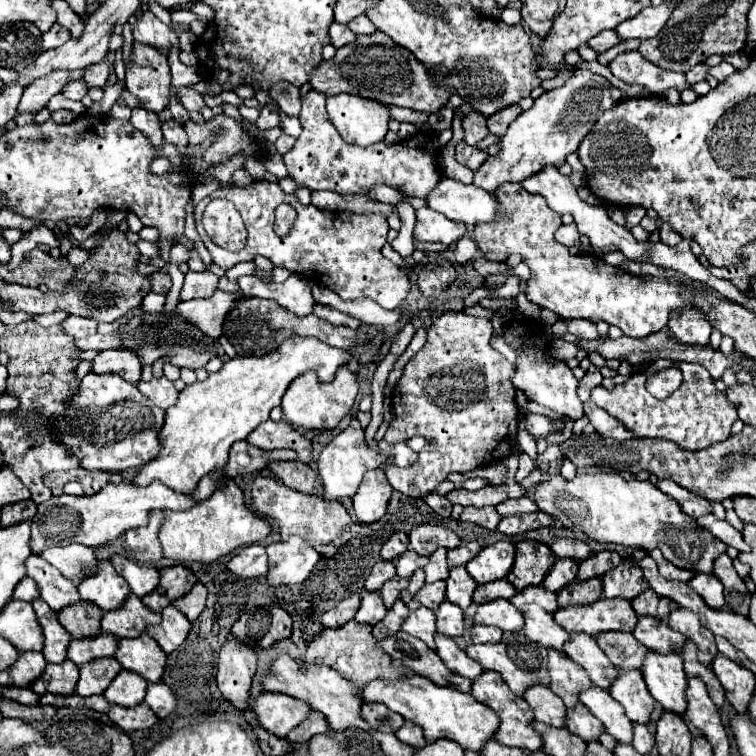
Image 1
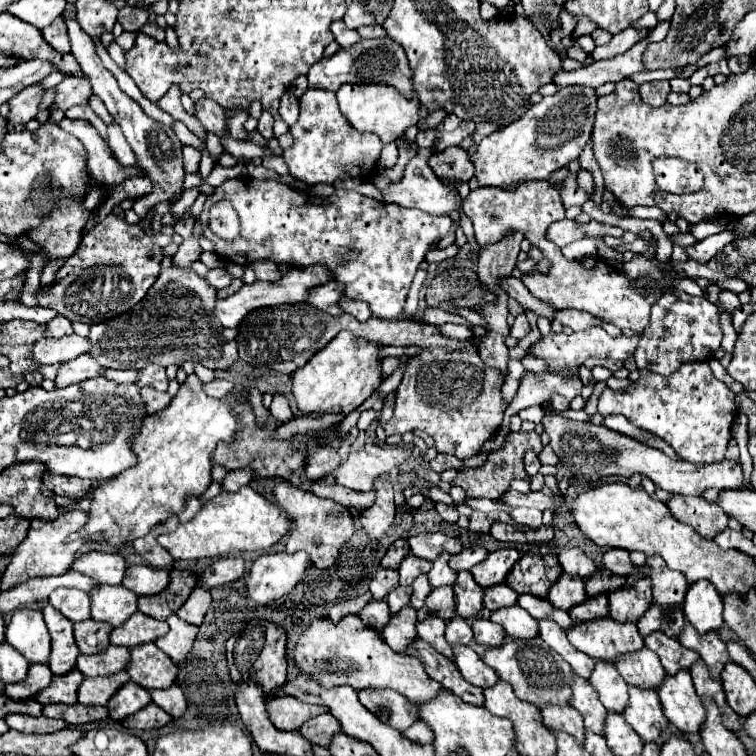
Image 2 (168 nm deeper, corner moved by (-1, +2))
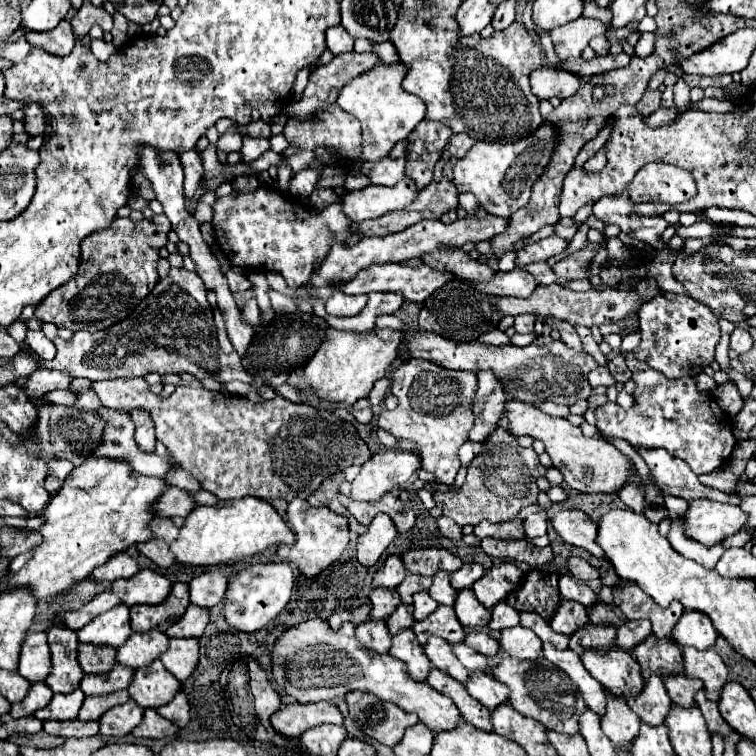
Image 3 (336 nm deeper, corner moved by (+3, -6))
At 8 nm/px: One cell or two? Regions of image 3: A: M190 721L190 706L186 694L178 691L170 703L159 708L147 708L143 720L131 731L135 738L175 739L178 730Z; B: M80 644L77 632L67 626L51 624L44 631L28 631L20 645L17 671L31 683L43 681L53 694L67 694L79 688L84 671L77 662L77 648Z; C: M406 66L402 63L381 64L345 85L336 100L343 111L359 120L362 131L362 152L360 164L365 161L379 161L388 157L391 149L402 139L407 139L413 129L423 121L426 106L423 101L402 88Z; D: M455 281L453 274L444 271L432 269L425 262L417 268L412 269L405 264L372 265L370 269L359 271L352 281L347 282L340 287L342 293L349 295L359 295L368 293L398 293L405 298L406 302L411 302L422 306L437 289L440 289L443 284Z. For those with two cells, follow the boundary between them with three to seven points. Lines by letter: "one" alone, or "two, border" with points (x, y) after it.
A: two, border (156, 708), (161, 715), (180, 727)
B: two, border (46, 632), (51, 666), (44, 682)
C: one
D: one

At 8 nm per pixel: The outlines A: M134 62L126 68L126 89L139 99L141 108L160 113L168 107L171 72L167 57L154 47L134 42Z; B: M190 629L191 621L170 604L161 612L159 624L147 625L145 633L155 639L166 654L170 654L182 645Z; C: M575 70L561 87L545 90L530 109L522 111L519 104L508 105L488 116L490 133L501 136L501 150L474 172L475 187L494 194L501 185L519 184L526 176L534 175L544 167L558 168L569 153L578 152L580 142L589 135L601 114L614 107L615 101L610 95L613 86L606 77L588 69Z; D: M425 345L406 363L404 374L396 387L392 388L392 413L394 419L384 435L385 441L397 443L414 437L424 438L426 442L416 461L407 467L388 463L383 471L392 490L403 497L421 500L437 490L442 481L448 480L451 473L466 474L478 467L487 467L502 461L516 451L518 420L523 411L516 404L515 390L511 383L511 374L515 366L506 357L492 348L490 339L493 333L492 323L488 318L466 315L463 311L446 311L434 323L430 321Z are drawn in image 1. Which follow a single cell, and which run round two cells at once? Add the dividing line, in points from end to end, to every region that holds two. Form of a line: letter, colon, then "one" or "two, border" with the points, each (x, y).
A: one
B: one
C: two, border (522, 111), (510, 124), (502, 136)
D: one

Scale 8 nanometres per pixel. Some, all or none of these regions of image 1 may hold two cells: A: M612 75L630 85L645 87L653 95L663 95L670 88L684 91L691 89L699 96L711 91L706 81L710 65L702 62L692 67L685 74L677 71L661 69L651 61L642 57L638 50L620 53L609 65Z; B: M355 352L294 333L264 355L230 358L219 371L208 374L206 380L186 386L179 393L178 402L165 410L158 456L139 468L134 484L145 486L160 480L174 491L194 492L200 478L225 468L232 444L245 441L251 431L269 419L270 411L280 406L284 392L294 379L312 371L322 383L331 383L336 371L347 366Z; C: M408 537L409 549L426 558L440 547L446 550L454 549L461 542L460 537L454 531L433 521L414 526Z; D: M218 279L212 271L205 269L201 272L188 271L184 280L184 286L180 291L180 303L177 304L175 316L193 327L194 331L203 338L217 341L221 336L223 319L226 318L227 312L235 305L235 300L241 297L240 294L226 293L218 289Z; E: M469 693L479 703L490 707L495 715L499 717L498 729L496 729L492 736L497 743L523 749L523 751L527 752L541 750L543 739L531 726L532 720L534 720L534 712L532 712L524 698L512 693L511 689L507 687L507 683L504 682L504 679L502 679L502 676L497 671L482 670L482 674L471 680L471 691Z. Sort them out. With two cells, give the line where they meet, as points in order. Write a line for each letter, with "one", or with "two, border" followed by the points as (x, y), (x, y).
A: two, border (685, 73), (685, 79), (690, 84), (705, 80)
B: one
C: one
D: two, border (218, 289), (209, 296), (194, 297), (180, 302)
E: one

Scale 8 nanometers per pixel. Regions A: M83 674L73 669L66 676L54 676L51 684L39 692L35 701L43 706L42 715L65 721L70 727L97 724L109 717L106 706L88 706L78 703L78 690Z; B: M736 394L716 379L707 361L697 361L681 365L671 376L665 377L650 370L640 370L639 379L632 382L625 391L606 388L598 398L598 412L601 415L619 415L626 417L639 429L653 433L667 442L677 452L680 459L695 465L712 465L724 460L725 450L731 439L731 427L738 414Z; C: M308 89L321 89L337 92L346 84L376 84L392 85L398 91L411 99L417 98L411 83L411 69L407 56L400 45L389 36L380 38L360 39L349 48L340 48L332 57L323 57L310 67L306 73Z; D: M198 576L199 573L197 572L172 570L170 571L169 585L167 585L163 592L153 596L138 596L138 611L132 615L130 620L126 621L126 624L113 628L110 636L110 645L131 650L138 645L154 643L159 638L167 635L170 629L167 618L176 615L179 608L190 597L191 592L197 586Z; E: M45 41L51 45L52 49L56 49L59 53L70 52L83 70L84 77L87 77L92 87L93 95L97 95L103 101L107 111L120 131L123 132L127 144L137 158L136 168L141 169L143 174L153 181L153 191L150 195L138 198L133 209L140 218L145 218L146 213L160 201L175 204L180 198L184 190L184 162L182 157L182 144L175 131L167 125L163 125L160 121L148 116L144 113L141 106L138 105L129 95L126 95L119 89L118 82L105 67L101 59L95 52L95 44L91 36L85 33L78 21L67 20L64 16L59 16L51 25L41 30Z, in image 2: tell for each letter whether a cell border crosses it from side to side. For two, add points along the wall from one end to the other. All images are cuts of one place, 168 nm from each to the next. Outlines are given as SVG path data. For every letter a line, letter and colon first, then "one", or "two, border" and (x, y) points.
A: two, border (77, 703), (49, 703), (43, 706)
B: one
C: one
D: two, border (138, 609), (143, 615), (166, 620)
E: two, border (66, 19), (65, 24), (70, 51)

